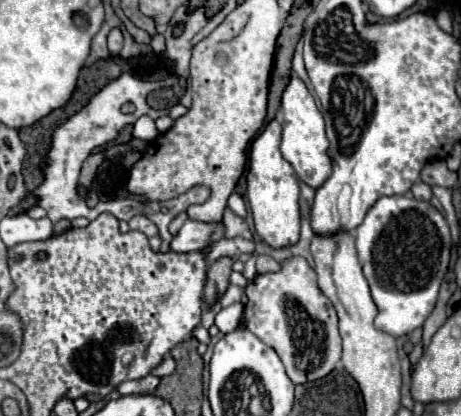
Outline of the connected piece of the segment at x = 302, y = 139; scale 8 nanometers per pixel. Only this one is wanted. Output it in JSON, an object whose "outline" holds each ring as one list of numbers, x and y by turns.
{"outline":[[298,76,290,78,290,84,286,86,286,90,282,94,280,112,282,112,280,152,294,166,294,170,300,176,302,182,306,182,312,188,318,188,332,172,330,158,326,154,328,140,326,140,326,134,324,134,324,118,322,118,320,110,316,108,316,102,314,102,312,94,308,92,306,84]]}

